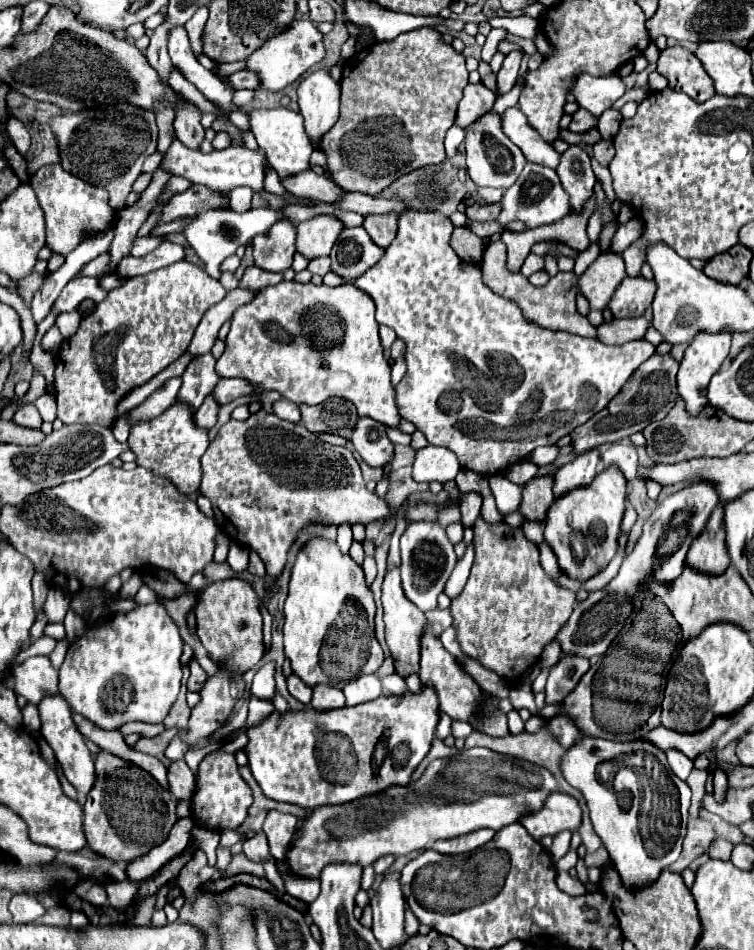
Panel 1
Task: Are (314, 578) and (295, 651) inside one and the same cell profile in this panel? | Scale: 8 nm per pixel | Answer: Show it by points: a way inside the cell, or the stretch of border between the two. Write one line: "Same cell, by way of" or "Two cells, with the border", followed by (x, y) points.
Same cell, by way of (306, 614)

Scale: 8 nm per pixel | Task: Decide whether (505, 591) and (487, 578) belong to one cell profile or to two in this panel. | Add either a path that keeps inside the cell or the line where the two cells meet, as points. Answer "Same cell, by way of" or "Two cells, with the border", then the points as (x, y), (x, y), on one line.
Same cell, by way of (491, 593)

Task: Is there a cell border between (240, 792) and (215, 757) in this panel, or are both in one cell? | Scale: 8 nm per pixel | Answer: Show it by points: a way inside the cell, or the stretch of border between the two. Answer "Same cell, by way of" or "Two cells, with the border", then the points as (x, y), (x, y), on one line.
Same cell, by way of (225, 797), (217, 781)

